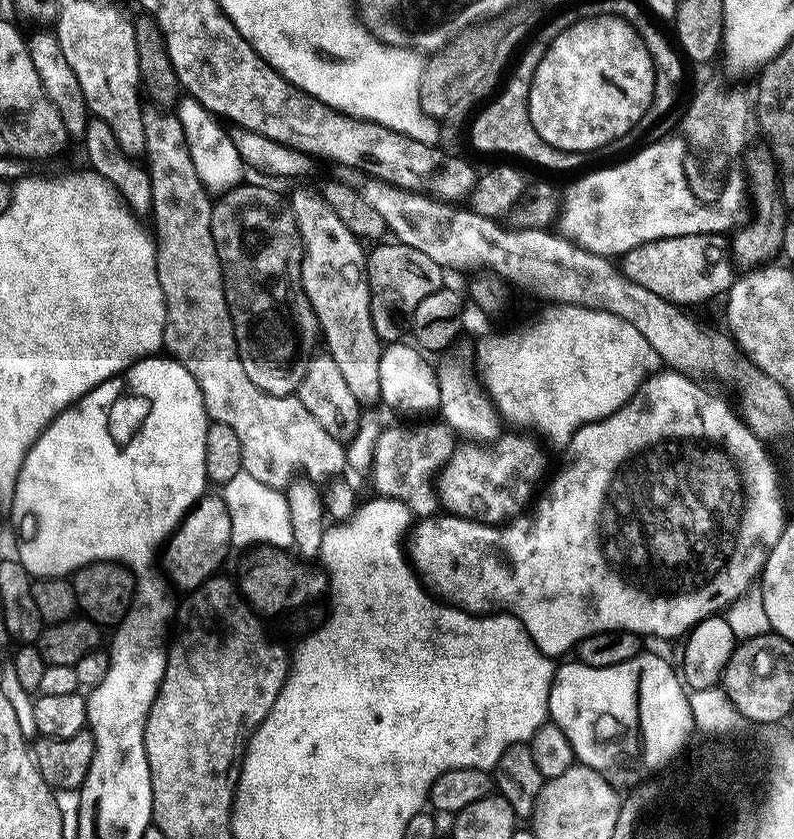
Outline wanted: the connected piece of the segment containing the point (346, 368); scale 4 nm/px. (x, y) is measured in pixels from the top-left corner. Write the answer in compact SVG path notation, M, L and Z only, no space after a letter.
M312 188L294 189L290 207L304 243L302 286L320 323L323 343L324 340L328 343L327 355L338 362L338 370L342 370L342 378L346 378L346 386L350 386L356 400L375 401L380 397L378 366L382 342L370 318L365 245L338 218L317 189L316 192Z

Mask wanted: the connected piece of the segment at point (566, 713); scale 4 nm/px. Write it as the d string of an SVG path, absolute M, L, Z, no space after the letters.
M641 654L624 661L620 665L610 665L605 668L595 669L594 666L584 665L579 662L572 664L564 664L555 669L552 678L552 689L548 695L548 715L551 723L558 726L558 730L562 730L562 734L566 734L566 738L570 738L570 746L574 750L577 761L584 764L587 768L592 768L598 774L602 774L602 778L606 778L617 790L628 790L633 786L647 781L649 779L648 772L652 772L655 768L660 768L663 764L668 764L672 759L681 755L684 747L686 736L694 732L692 715L688 706L688 692L682 683L681 677L678 675L677 669L671 668L666 661L660 656L647 656Z

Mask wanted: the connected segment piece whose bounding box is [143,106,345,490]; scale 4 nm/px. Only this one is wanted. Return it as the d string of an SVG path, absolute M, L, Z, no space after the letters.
M156 106L143 109L145 122L146 167L152 191L152 210L150 220L156 223L154 243L156 245L156 269L158 282L162 286L162 294L166 302L166 326L164 327L164 348L167 355L179 364L186 366L190 374L194 374L194 382L202 390L204 405L209 417L215 422L231 426L234 434L238 434L238 442L242 442L242 462L244 471L258 482L266 482L266 486L287 489L297 479L296 472L303 474L309 481L331 481L339 477L344 468L344 448L341 441L330 438L322 425L302 406L295 395L268 396L260 389L259 384L246 378L246 370L242 370L242 362L236 353L234 326L230 318L230 310L226 306L224 293L224 275L218 262L218 250L214 246L214 234L210 230L213 197L203 182L198 178L198 170L194 170L194 158L190 158L190 150L186 146L186 134L182 130L182 122L171 111L161 110Z

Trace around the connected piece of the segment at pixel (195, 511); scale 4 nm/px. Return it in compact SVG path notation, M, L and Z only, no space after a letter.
M205 495L193 504L192 511L180 521L180 527L167 541L162 552L165 572L163 575L173 589L181 588L181 593L184 594L193 592L195 588L201 588L212 576L223 569L220 567L228 556L228 548L232 547L230 510L226 510L223 499L219 495Z

